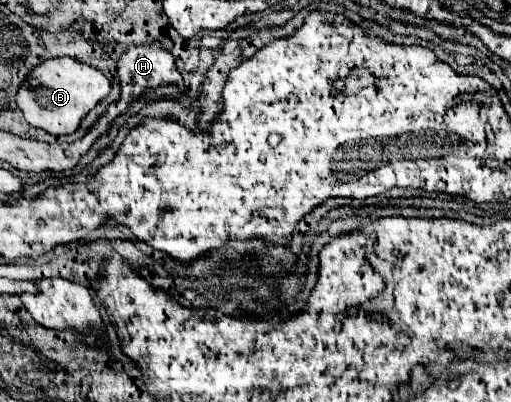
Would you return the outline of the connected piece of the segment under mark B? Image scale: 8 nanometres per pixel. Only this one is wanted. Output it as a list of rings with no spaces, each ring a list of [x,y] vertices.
[[[52,58],[42,62],[26,80],[26,86],[18,90],[18,108],[22,110],[28,124],[46,130],[54,136],[72,134],[86,114],[102,100],[108,98],[112,82],[98,68],[72,60],[72,58]]]

